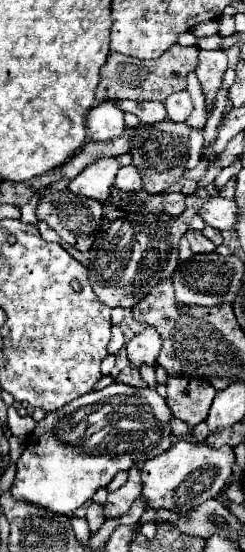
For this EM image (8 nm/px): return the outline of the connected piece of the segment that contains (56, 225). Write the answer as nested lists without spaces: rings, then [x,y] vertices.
[[[62,190],[62,192],[54,192],[46,198],[42,198],[36,214],[38,214],[38,220],[44,220],[50,228],[54,228],[64,242],[68,242],[70,246],[74,246],[80,252],[88,252],[100,229],[102,204],[92,198],[76,196],[70,190]]]

